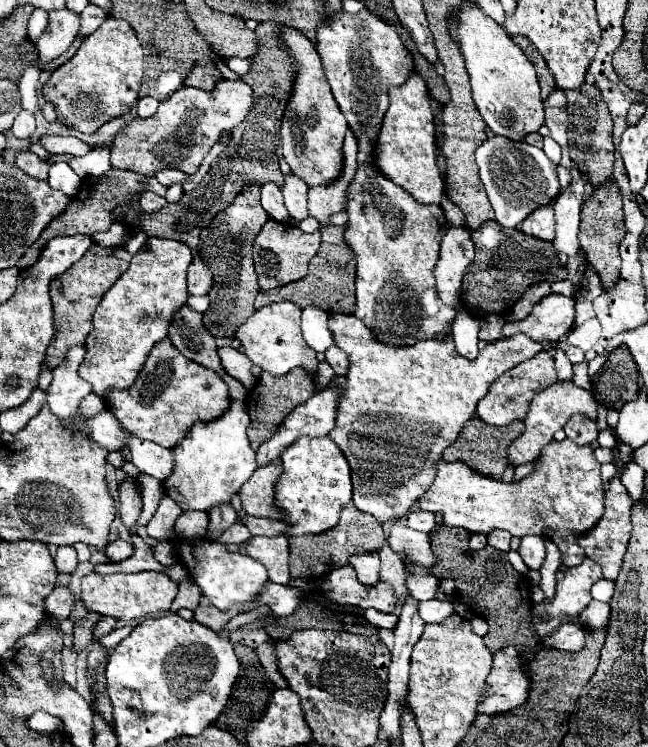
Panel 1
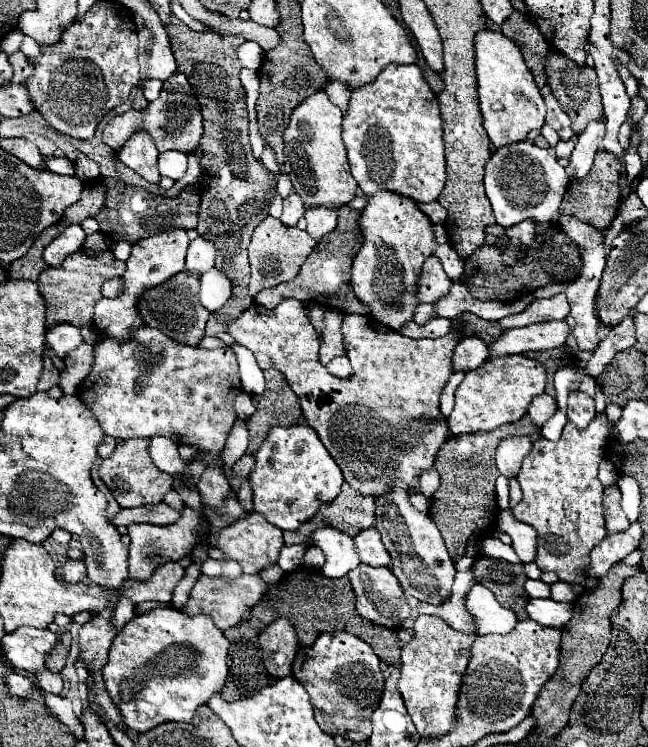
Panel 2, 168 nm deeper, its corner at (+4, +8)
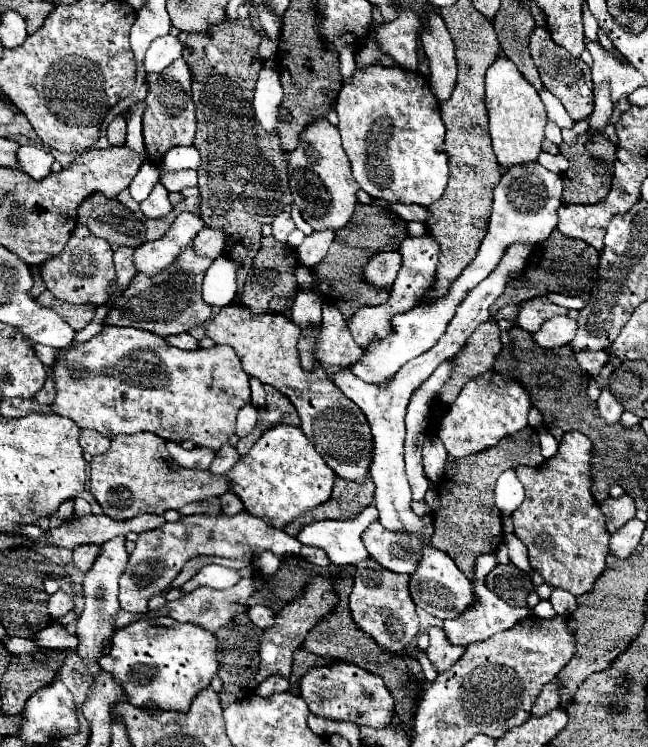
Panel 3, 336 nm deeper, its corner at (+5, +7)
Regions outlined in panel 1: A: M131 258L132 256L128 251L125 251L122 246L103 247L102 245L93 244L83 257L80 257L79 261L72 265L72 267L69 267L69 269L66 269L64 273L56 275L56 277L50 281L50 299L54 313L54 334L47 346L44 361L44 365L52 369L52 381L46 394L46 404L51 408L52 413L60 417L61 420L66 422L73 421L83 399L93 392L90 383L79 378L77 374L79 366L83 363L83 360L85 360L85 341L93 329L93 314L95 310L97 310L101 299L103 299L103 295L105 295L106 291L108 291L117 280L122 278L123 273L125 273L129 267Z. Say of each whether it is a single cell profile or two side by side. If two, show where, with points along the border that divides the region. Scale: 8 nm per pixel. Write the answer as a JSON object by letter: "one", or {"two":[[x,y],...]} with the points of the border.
{"A":{"two":[[84,344],[73,345],[64,354],[61,362],[52,370]]}}

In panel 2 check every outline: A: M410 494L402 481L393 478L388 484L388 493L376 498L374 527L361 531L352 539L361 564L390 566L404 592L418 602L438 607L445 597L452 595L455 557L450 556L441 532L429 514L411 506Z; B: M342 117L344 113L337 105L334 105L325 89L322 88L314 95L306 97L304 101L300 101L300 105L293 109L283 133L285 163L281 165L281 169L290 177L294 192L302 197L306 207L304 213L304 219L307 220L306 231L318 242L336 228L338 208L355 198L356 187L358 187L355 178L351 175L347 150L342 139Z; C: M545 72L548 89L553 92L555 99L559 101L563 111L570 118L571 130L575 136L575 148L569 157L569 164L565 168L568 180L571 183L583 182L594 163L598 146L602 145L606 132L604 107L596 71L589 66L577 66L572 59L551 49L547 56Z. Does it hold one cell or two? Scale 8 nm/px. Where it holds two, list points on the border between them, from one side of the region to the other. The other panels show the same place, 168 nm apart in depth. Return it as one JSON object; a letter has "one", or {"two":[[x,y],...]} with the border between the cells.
{"A":{"two":[[373,528],[381,538],[382,545],[390,558],[390,565]]},"B":{"two":[[306,208],[318,205],[337,208]]},"C":{"two":[[603,122],[591,121],[575,137]]}}

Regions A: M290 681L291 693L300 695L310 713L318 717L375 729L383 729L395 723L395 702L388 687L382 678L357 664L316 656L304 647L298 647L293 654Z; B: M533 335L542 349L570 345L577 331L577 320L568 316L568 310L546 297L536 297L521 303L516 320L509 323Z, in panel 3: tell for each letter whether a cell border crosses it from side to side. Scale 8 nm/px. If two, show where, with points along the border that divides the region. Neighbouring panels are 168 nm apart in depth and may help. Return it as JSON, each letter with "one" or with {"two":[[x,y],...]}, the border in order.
{"A":{"two":[[335,663],[322,664],[310,668],[299,680],[299,694]]},"B":{"two":[[567,315],[553,315],[532,334]]}}

